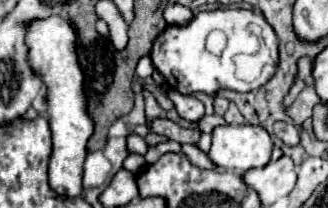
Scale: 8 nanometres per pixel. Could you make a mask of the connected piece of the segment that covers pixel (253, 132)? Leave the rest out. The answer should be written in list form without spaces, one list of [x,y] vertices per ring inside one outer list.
[[[224,124],[212,132],[210,160],[230,172],[244,174],[250,168],[266,166],[274,144],[270,134],[252,124]]]

